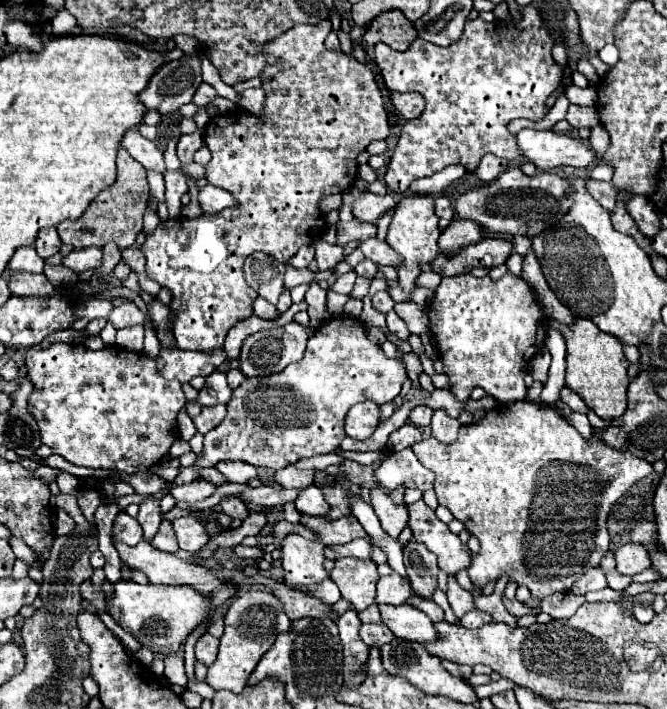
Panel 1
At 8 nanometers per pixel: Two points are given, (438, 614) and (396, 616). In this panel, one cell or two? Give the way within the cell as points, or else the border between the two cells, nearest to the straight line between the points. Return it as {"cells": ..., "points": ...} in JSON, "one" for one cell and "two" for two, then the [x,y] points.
{"cells":"two","points":[[407,604],[426,613],[435,624]]}

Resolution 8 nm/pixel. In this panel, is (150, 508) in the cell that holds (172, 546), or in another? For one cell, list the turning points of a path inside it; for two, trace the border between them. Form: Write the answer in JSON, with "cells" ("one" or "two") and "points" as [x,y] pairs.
{"cells":"two","points":[[150,542],[154,538],[154,535],[156,535],[156,533],[158,532],[160,523],[163,520]]}

